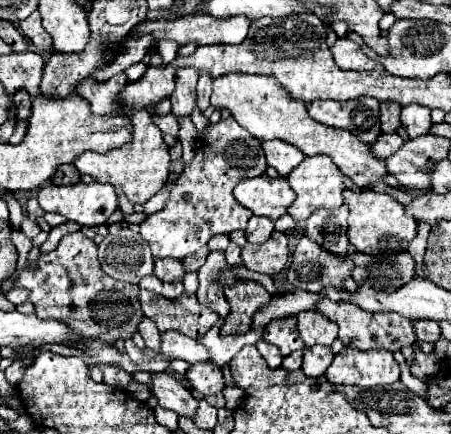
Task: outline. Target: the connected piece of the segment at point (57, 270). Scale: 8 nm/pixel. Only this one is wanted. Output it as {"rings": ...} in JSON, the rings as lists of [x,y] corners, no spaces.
{"rings":[[[80,230],[66,234],[54,252],[40,256],[34,272],[24,268],[16,280],[16,286],[30,290],[30,302],[36,306],[38,318],[68,322],[68,326],[72,326],[78,334],[84,334],[84,338],[100,338],[100,342],[108,342],[108,346],[114,346],[116,340],[130,340],[138,332],[138,324],[144,318],[138,300],[140,288],[126,284],[124,300],[118,294],[114,298],[112,292],[116,288],[116,280],[102,272],[98,262],[98,246]]]}

